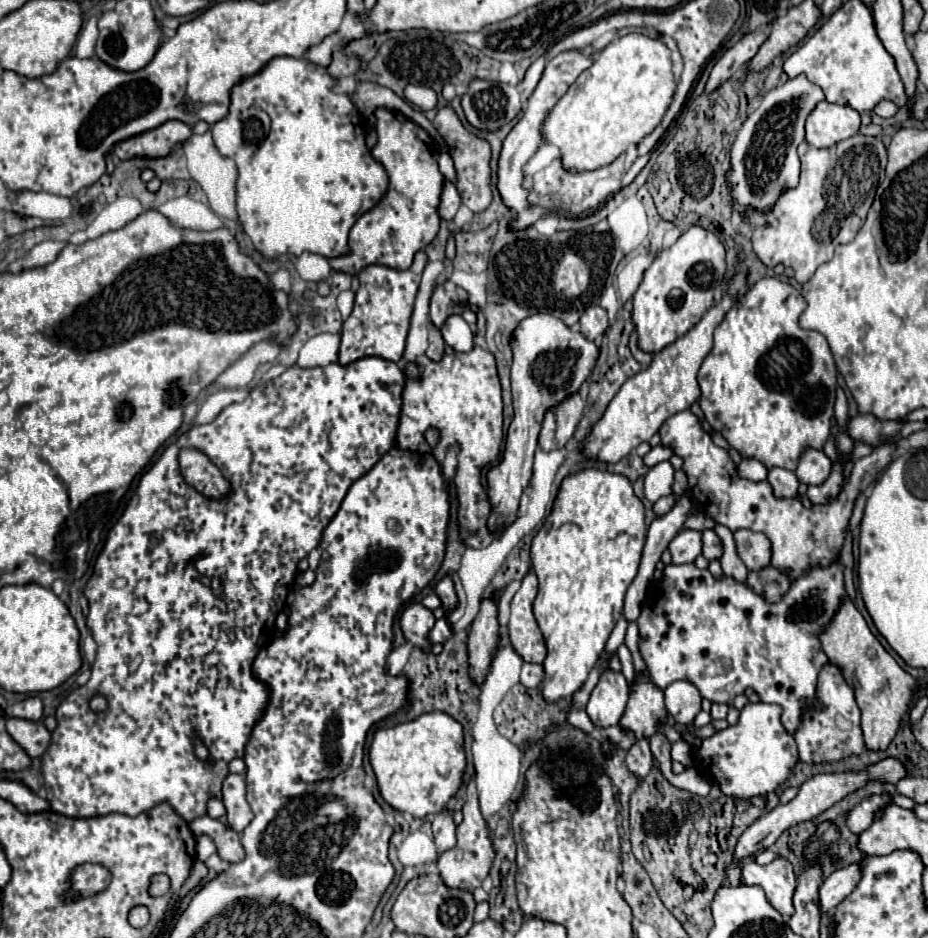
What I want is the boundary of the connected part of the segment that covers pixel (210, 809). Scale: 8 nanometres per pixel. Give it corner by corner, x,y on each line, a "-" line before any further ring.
210,798
207,804
207,814
212,818
220,818
225,815
226,809
222,800
216,800
216,798

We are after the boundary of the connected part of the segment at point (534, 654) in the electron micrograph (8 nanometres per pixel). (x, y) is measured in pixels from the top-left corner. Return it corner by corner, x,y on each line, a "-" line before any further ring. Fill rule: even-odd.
530,570
522,580
520,590
512,598
508,634
514,650
522,656
524,662
542,664
546,658
546,646
542,632
536,624
536,618
532,614
532,602
536,594
538,594
538,578

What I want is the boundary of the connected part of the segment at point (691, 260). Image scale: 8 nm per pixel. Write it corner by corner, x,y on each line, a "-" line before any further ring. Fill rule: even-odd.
692,226
670,248
662,250
644,274
644,282
634,294
632,320
638,332
638,346
644,352
660,352
676,338
684,336
700,322
704,312
714,304
714,294
726,278
726,250
718,236
700,226
-
680,288
684,292
682,306
672,308
668,292

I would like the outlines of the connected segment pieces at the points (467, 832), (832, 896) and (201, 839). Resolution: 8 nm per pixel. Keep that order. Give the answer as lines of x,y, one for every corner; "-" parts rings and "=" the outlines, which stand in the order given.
474,778
466,784
466,804
464,804
462,812
464,812
464,820
456,828
458,842
456,842
454,848
446,850
438,858
438,872
440,872
442,882
448,888
474,892
484,882
484,878
488,876
492,860
494,860
494,850
492,850
490,834
488,834
488,824
484,822
484,818
480,814
480,808
478,808
478,792
476,792
476,786
474,786
=
848,864
834,870
820,886
818,906
822,914
832,912
834,906
838,906
838,902
842,902
854,890
858,880
860,880
860,870
856,864
=
198,836
196,838
196,858
198,860
206,860
208,856
212,856
216,852
216,846
212,842
212,838
206,838
206,836

